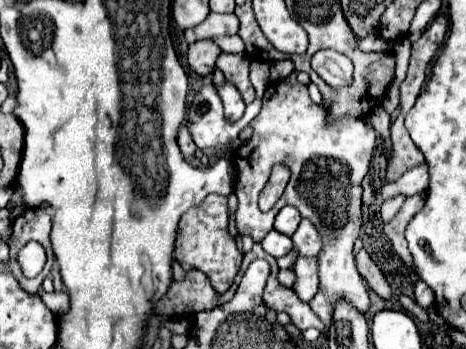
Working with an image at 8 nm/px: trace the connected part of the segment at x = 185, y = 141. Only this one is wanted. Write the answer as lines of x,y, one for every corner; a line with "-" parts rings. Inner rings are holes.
180,128
180,132
178,132
178,146
180,146
180,150
182,150
182,154
186,158
192,158
194,152
196,152
196,144
192,142
192,138
190,138
186,128

